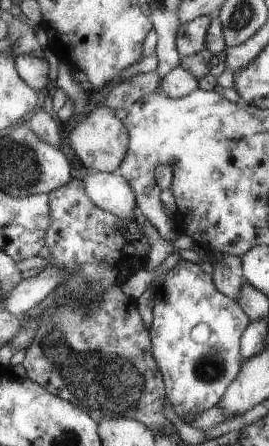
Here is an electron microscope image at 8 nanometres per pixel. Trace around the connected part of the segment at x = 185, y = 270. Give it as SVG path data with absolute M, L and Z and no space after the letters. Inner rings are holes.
M179 258L175 266L164 273L162 282L155 291L149 337L152 356L156 358L156 364L164 374L166 399L181 421L188 424L196 413L215 406L224 395L225 388L239 375L240 365L244 361L240 353L240 337L248 325L248 314L235 299L227 297L216 288L212 277L204 273L199 264ZM199 323L205 323L209 329L209 336L205 341L194 341L189 334Z

